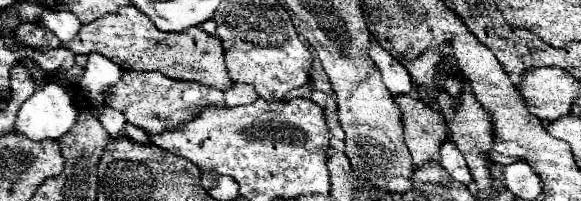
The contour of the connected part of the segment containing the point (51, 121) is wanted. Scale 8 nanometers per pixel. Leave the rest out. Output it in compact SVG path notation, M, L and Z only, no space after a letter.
M56 75L54 79L50 79L44 89L38 89L30 99L26 99L18 111L16 117L16 133L26 135L32 141L42 141L42 139L60 139L64 137L74 121L78 119L78 109L76 105L72 105L72 91L70 91L70 81L66 75Z

